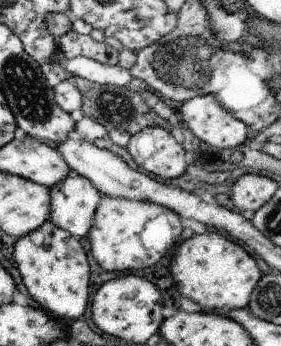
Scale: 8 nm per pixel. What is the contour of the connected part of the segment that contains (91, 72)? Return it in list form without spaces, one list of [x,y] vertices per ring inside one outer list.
[[[60,55],[55,61],[72,72],[73,75],[92,80],[96,84],[118,84],[126,86],[132,80],[130,71],[120,65],[105,65],[88,57],[76,57],[66,59]]]

